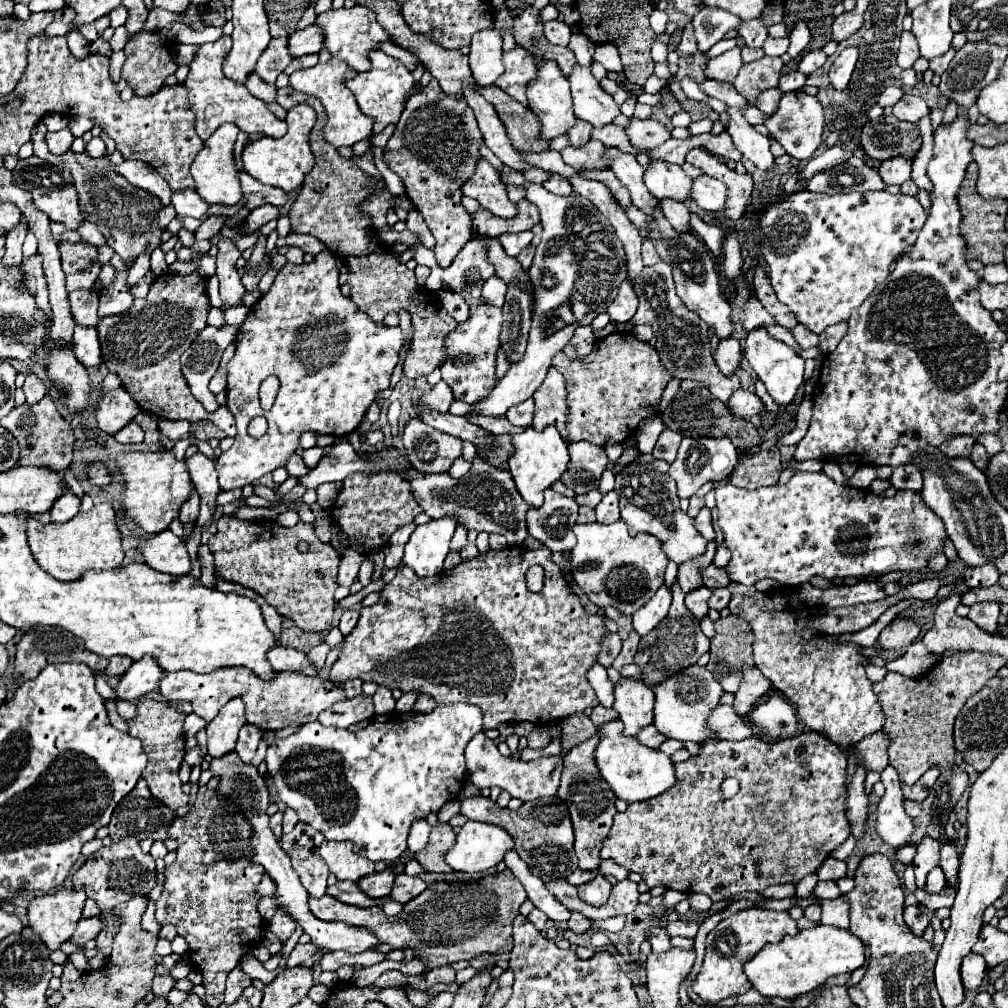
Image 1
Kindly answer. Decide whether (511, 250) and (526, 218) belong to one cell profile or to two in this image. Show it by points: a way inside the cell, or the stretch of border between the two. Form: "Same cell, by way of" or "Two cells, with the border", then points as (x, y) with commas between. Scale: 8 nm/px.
Two cells, with the border (497, 237), (500, 237), (504, 233), (520, 233), (531, 230)

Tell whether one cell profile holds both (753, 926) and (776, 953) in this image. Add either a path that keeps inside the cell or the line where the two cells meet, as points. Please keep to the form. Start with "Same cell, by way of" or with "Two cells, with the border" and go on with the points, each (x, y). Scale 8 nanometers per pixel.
Two cells, with the border (752, 988), (752, 983), (743, 971), (745, 963), (754, 959), (755, 955), (765, 945), (781, 942), (787, 936), (798, 935), (799, 931)

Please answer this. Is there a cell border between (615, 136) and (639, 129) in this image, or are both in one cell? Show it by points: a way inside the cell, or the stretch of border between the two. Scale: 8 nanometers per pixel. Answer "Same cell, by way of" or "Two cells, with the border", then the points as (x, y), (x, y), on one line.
Two cells, with the border (623, 128), (626, 131), (626, 134), (628, 135), (629, 141), (632, 143), (632, 146), (634, 146), (634, 148), (637, 148), (639, 151)

